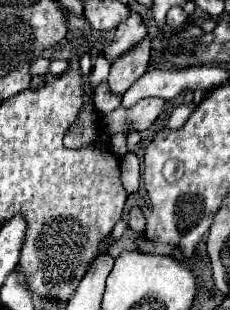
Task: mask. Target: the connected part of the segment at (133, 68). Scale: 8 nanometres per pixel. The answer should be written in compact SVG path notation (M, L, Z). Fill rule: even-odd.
M145 37L141 43L137 43L129 53L117 57L117 61L111 63L111 73L109 73L109 89L117 95L123 95L145 71L149 63L151 47L149 47L149 37Z

